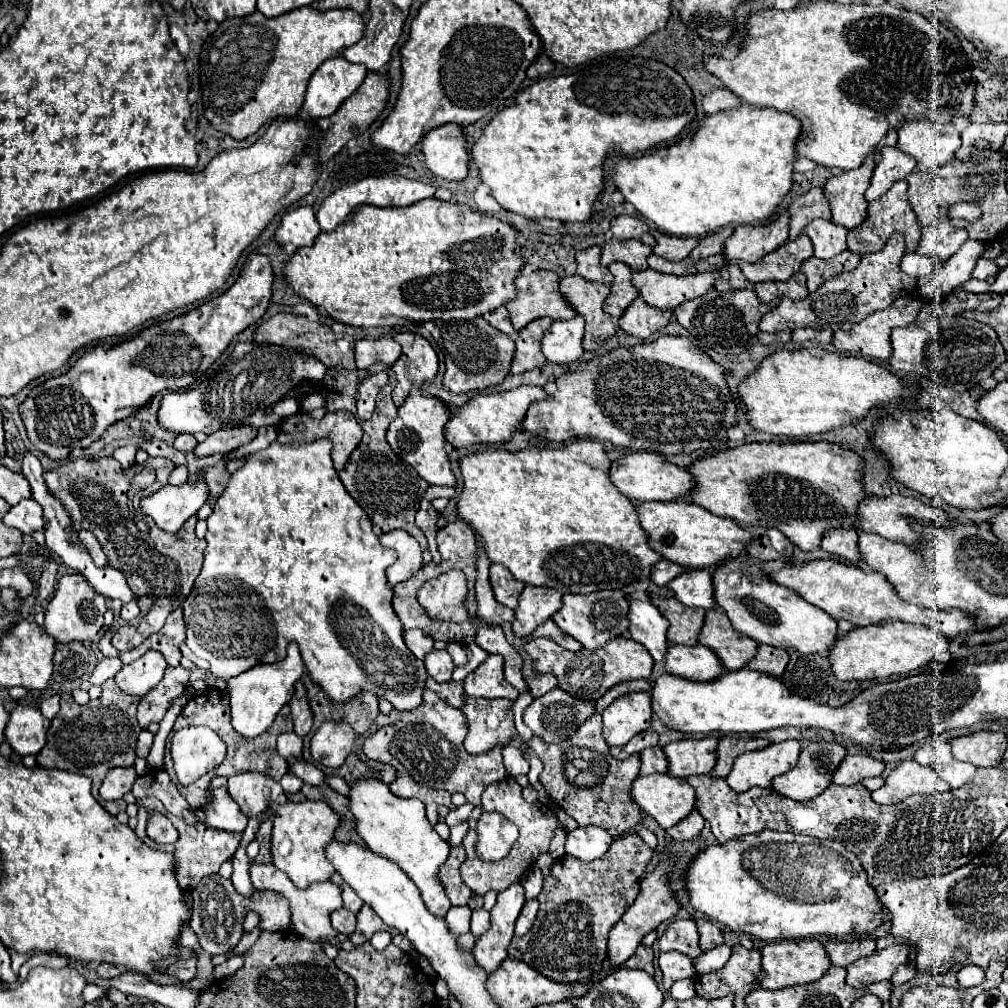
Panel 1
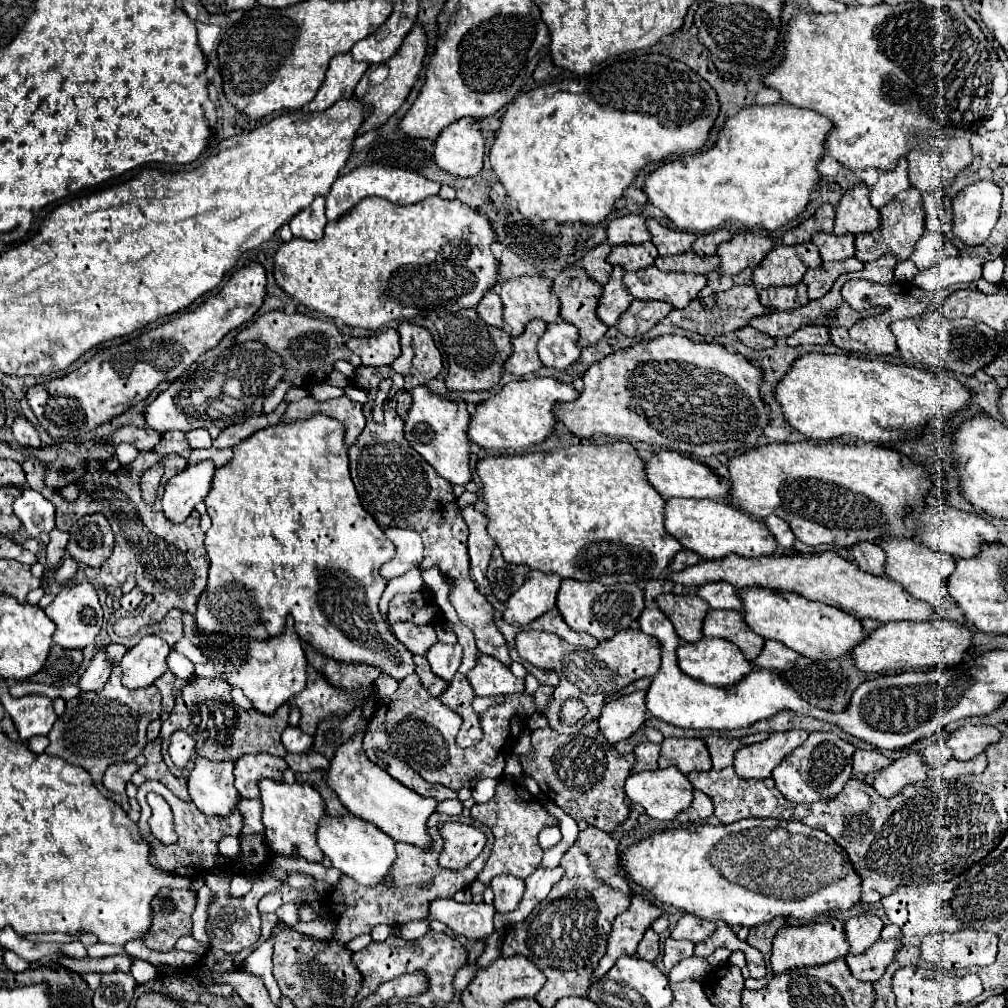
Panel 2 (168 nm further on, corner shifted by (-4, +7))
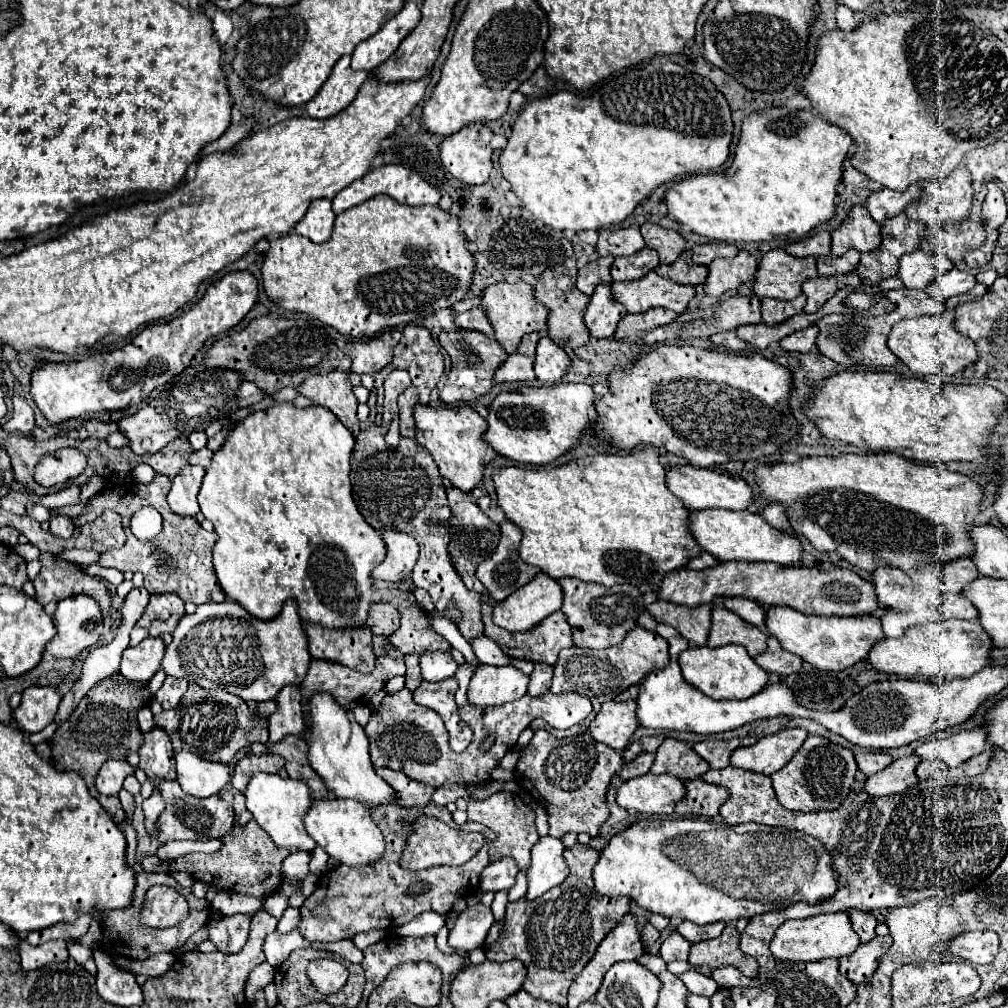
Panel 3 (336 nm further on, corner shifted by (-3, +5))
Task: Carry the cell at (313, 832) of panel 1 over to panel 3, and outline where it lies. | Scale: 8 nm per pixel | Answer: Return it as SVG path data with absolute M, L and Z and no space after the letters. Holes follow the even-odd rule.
M260 772L248 782L244 796L246 796L246 808L252 812L258 826L268 832L272 842L276 842L276 846L284 846L290 852L298 850L312 852L316 848L316 842L304 830L304 816L312 804L312 790L304 782L292 778L280 778L278 774Z

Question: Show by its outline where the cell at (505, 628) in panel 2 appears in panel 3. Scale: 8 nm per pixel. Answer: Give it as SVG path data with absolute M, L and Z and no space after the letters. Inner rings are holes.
M488 604L482 606L482 618L484 618L484 634L488 638L492 638L502 648L502 652L510 658L520 658L520 660L530 660L530 662L544 662L544 664L554 666L556 658L558 658L558 652L564 650L564 648L574 646L570 624L566 622L566 616L562 612L550 614L548 618L544 618L544 622L540 622L538 626L532 626L526 632L504 632L502 628L498 628L492 622L492 606L488 606Z

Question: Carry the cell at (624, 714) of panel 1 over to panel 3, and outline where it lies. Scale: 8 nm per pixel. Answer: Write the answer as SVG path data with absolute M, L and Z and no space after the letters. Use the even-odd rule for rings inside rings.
M636 700L626 702L604 702L598 716L592 720L588 732L596 742L604 742L614 750L624 750L636 732Z

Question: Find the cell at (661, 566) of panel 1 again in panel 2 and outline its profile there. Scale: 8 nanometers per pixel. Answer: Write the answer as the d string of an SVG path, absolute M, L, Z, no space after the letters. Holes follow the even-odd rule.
M681 550L677 556L675 556L675 560L671 562L671 566L669 566L669 570L685 570L687 566L693 566L693 564L699 564L701 562L701 556L697 554L697 552L693 552L693 550Z

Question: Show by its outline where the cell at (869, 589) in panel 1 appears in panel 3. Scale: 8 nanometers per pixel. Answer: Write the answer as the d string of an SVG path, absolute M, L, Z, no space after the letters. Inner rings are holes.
M720 562L706 570L672 570L664 576L658 598L684 606L700 606L720 596L744 596L768 606L790 606L802 614L826 616L864 616L874 614L880 604L876 602L874 582L862 580L852 570L832 566L828 570L810 566L780 566L772 562Z

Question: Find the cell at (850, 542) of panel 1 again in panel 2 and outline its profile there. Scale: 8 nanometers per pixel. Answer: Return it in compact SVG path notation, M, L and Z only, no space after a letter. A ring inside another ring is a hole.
M861 542L861 544L853 546L849 552L851 552L851 556L855 558L855 564L861 570L865 570L865 572L869 572L873 576L887 576L885 574L887 556L879 546L873 546L869 542Z

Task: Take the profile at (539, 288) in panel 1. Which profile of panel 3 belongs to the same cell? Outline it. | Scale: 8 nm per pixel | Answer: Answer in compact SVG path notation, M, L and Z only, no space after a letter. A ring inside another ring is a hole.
M524 282L492 284L482 294L482 306L484 306L494 330L496 330L496 340L504 346L504 350L508 354L512 354L518 348L520 338L524 334L530 334L530 332L548 334L548 314L550 314L550 310L546 306L542 306L540 302L536 302L534 288L530 284L524 284Z

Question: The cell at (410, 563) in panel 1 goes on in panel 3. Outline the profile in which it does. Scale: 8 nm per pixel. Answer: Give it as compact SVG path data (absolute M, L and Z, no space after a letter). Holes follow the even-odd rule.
M386 530L382 538L386 542L388 556L384 558L384 562L380 562L374 568L374 578L386 580L386 582L398 582L410 576L418 558L418 544L414 542L414 538L394 530Z

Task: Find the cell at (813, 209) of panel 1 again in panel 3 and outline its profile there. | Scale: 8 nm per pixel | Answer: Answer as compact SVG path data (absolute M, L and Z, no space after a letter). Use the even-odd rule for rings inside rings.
M822 230L810 238L792 242L786 246L786 252L792 256L826 256L830 254L830 232Z

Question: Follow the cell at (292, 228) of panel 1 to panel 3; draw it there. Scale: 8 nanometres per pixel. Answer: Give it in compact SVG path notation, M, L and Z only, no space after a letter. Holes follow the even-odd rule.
M320 198L310 202L306 216L294 226L294 232L310 238L316 244L322 244L330 238L332 224L334 224L334 212L330 208L330 200Z

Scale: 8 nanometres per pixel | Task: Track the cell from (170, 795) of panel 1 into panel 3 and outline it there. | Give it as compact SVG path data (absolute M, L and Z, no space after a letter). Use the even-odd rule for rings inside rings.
M154 728L144 734L144 746L138 750L140 768L157 786L160 780L176 780L174 750L168 734L162 728Z

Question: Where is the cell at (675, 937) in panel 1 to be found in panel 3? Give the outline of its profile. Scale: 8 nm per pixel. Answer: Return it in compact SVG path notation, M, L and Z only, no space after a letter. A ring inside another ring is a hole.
M682 922L676 930L690 942L702 942L702 940L710 940L710 938L716 938L724 928L724 922L714 922L714 924L708 924L708 926L696 926L692 922Z

